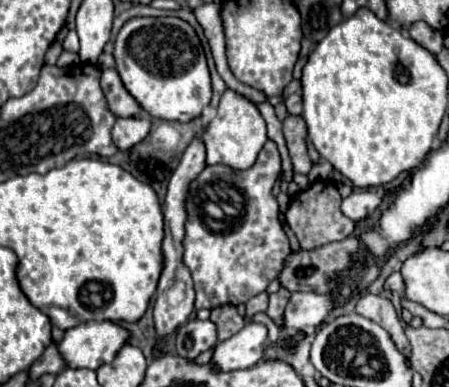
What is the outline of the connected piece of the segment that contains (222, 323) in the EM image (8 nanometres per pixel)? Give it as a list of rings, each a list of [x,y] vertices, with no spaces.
[[[223,305],[211,311],[211,321],[217,325],[217,333],[219,333],[219,341],[225,341],[229,337],[233,337],[235,333],[239,333],[245,327],[243,317],[239,315],[237,307],[233,305]]]

